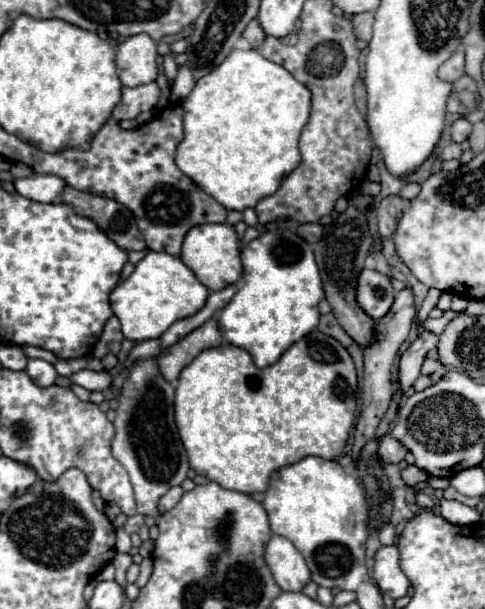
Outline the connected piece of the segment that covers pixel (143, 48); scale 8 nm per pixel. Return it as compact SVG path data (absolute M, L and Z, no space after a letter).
M147 34L129 36L117 48L117 74L123 86L141 86L153 82L157 70L157 44Z

